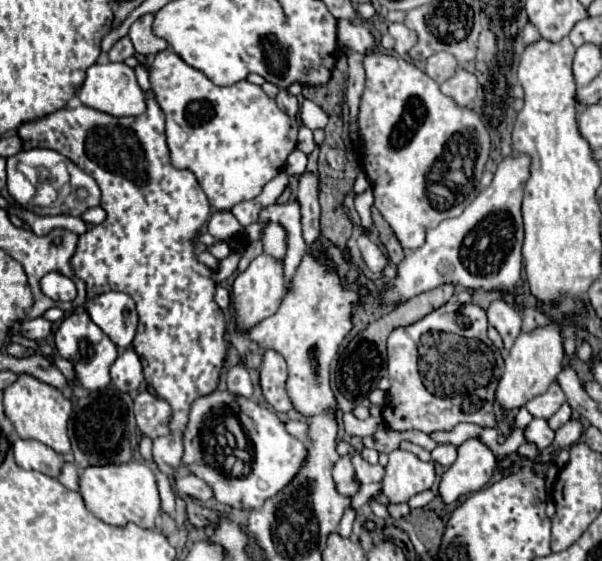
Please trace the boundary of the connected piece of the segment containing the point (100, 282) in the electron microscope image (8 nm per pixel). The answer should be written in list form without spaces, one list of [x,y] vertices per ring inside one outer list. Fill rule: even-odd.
[[[147,92],[147,110],[133,118],[115,118],[105,112],[93,110],[89,106],[79,106],[75,110],[61,108],[35,122],[25,122],[19,126],[19,138],[23,142],[23,150],[31,148],[49,148],[57,150],[73,164],[83,168],[89,176],[93,176],[103,192],[101,208],[107,212],[103,224],[91,228],[83,236],[79,236],[77,252],[71,260],[71,266],[79,278],[87,282],[87,288],[95,294],[103,294],[109,290],[129,294],[139,312],[137,336],[133,340],[133,350],[141,358],[147,390],[155,396],[167,400],[173,408],[171,434],[165,438],[153,440],[153,458],[165,474],[173,474],[181,466],[183,442],[181,432],[187,424],[189,406],[195,398],[209,394],[217,388],[219,370],[225,360],[225,316],[221,308],[215,304],[215,284],[209,278],[209,268],[199,264],[193,254],[193,236],[207,222],[211,204],[201,190],[197,178],[189,170],[177,170],[171,164],[169,148],[165,142],[165,114],[155,102],[153,92]]]

